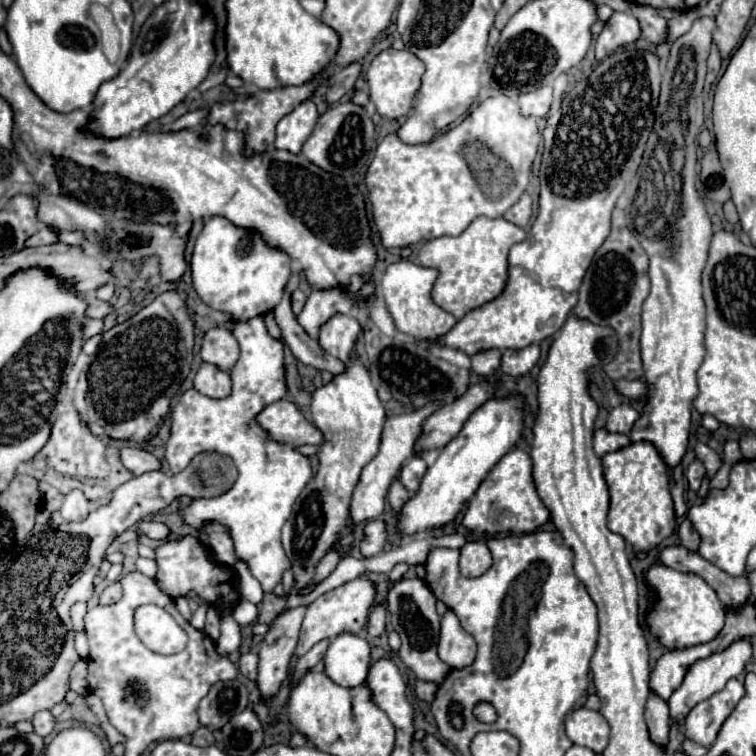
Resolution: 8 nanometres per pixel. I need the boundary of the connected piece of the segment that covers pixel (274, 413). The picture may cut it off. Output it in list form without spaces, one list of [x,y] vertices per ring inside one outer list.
[[[276,401],[272,405],[266,405],[258,415],[256,423],[262,427],[264,433],[270,435],[270,439],[284,443],[284,445],[320,445],[322,433],[304,419],[304,415],[298,411],[298,407],[290,401]]]

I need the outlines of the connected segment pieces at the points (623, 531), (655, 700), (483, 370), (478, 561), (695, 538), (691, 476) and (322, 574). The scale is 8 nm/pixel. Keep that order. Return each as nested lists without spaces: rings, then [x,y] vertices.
[[[650,441],[630,443],[624,449],[608,453],[602,457],[602,465],[610,487],[608,527],[610,531],[620,533],[634,547],[638,557],[644,557],[676,529],[674,503],[668,487],[668,465]]]
[[[650,693],[648,703],[646,703],[646,711],[644,711],[644,719],[648,725],[650,741],[666,749],[668,747],[668,733],[670,733],[668,703],[664,699],[656,697],[654,693]]]
[[[498,349],[482,351],[472,357],[472,371],[482,377],[494,375],[500,369],[500,359],[502,359],[502,353]]]
[[[468,541],[460,549],[460,573],[464,577],[480,577],[490,569],[490,565],[492,565],[492,555],[486,543]]]
[[[684,519],[678,527],[678,535],[680,535],[680,543],[686,547],[686,549],[692,549],[692,551],[698,551],[698,545],[700,545],[700,535],[698,531],[692,527],[692,523],[688,519]]]
[[[696,459],[694,463],[690,463],[688,467],[688,483],[690,487],[698,487],[702,483],[702,477],[704,477],[704,467],[702,463]]]
[[[330,551],[322,561],[320,561],[320,565],[316,567],[316,577],[314,577],[314,585],[318,585],[320,581],[324,581],[332,571],[334,571],[334,567],[338,565],[338,561],[342,559],[344,555],[340,553],[340,551]]]

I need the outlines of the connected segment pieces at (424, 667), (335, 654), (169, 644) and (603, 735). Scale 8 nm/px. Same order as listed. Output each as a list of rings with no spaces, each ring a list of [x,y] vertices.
[[[402,579],[392,585],[388,591],[388,611],[390,611],[390,623],[394,631],[398,631],[402,639],[400,647],[400,659],[402,663],[414,671],[414,675],[422,681],[430,681],[440,685],[444,677],[448,675],[450,667],[440,661],[436,647],[438,647],[438,635],[440,635],[440,617],[436,613],[436,597],[430,591],[430,587],[422,579]]]
[[[342,633],[330,641],[324,655],[326,675],[340,687],[358,687],[366,681],[370,665],[368,643],[352,633]]]
[[[142,605],[134,613],[134,629],[140,641],[162,655],[172,655],[184,649],[186,633],[180,625],[156,605]]]
[[[580,707],[566,717],[566,733],[574,745],[582,745],[592,749],[594,753],[602,753],[608,745],[610,727],[602,713]]]

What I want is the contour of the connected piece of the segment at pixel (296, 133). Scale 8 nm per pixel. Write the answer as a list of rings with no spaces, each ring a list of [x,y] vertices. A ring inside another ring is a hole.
[[[304,101],[298,107],[294,107],[276,125],[276,149],[300,153],[304,141],[312,135],[316,117],[318,111],[312,101]]]

